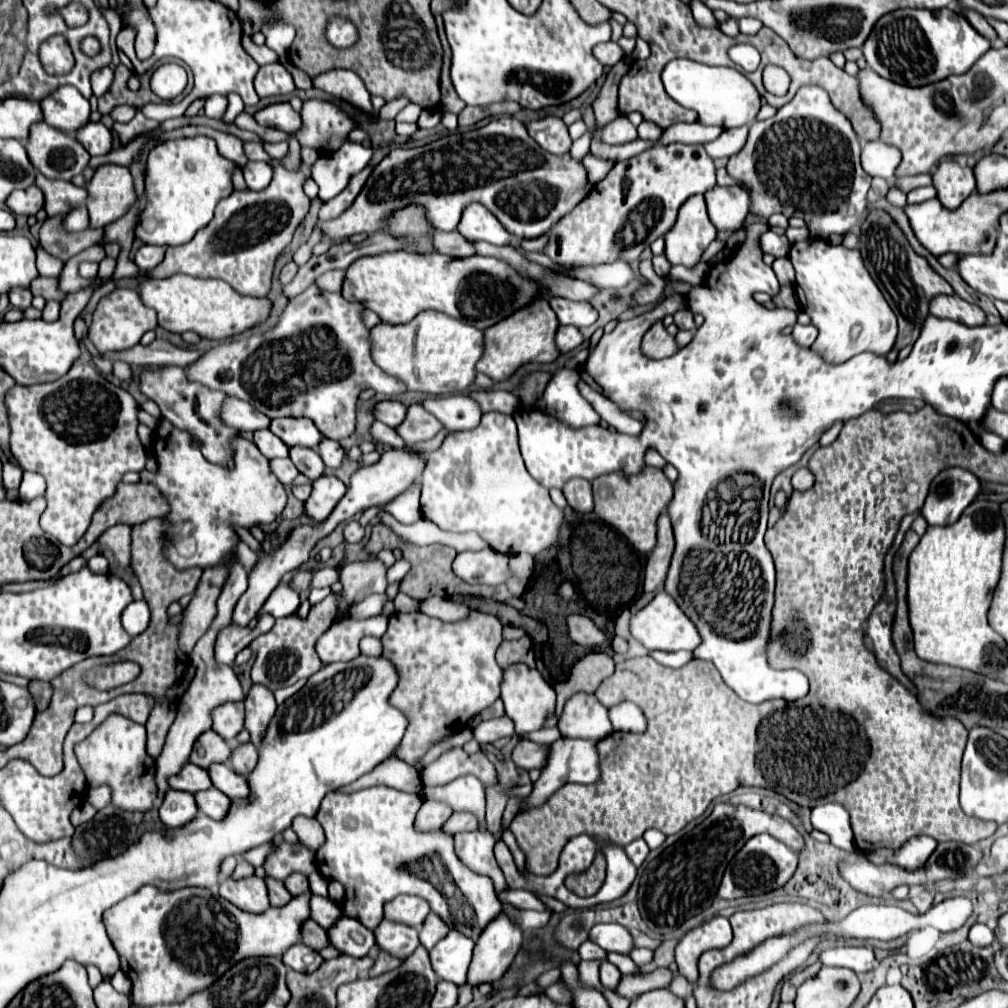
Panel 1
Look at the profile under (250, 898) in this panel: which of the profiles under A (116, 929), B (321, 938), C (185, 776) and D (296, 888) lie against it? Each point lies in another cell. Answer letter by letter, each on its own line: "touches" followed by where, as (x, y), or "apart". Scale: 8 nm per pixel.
A: touches (238, 907)
B: apart
C: apart
D: apart

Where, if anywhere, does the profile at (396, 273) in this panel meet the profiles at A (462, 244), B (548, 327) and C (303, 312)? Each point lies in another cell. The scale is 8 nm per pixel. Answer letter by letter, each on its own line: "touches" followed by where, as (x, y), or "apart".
A: touches (450, 255)
B: touches (515, 312)
C: touches (353, 301)

